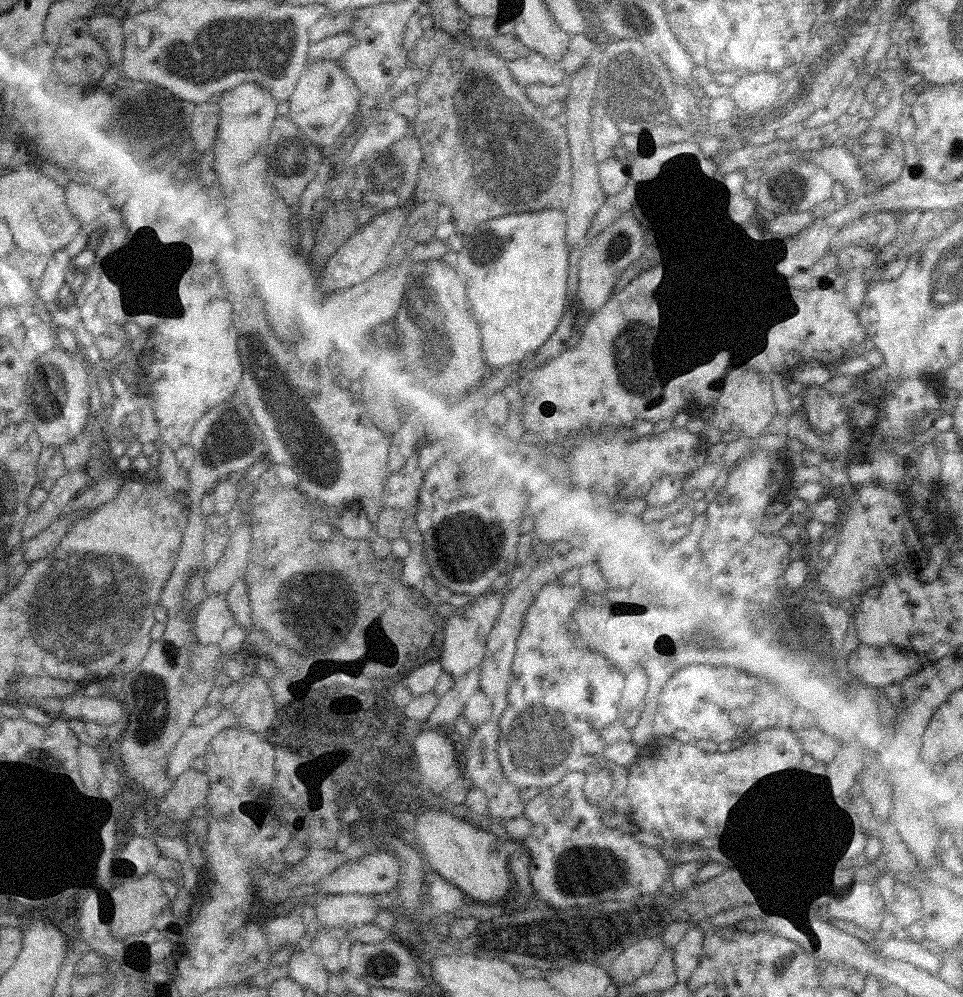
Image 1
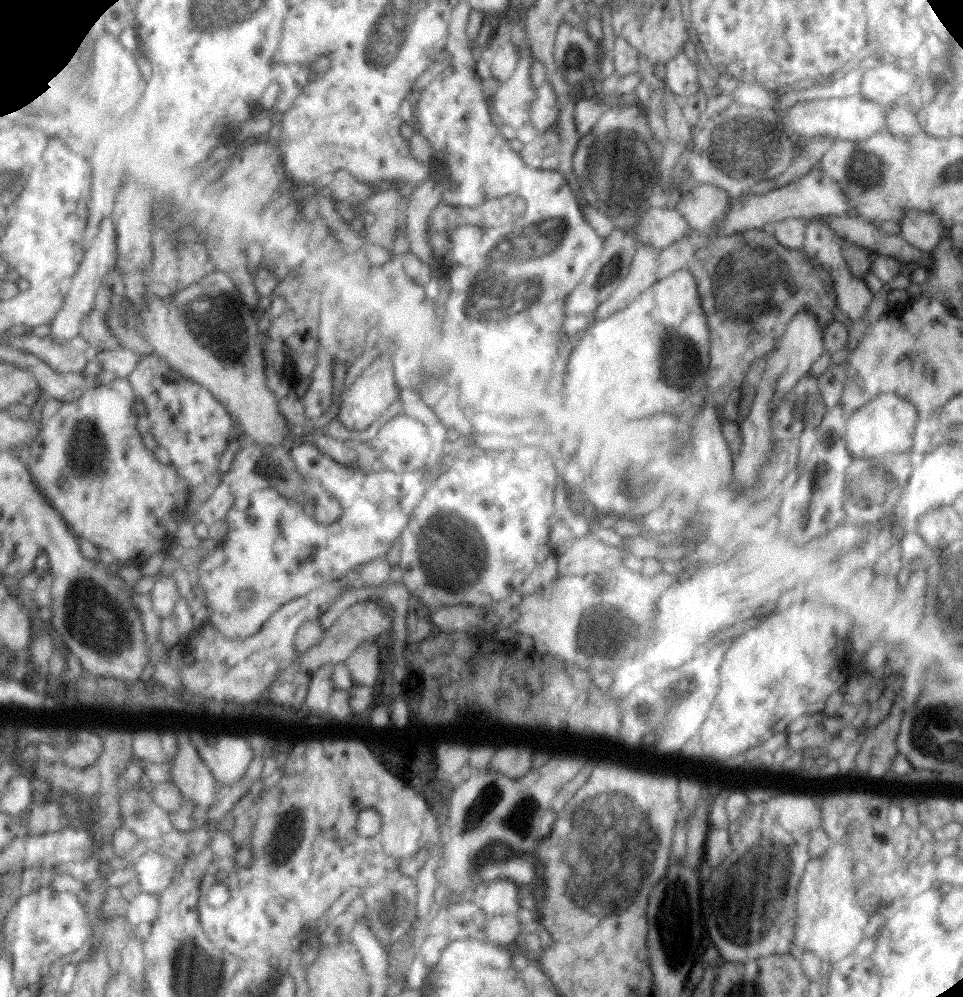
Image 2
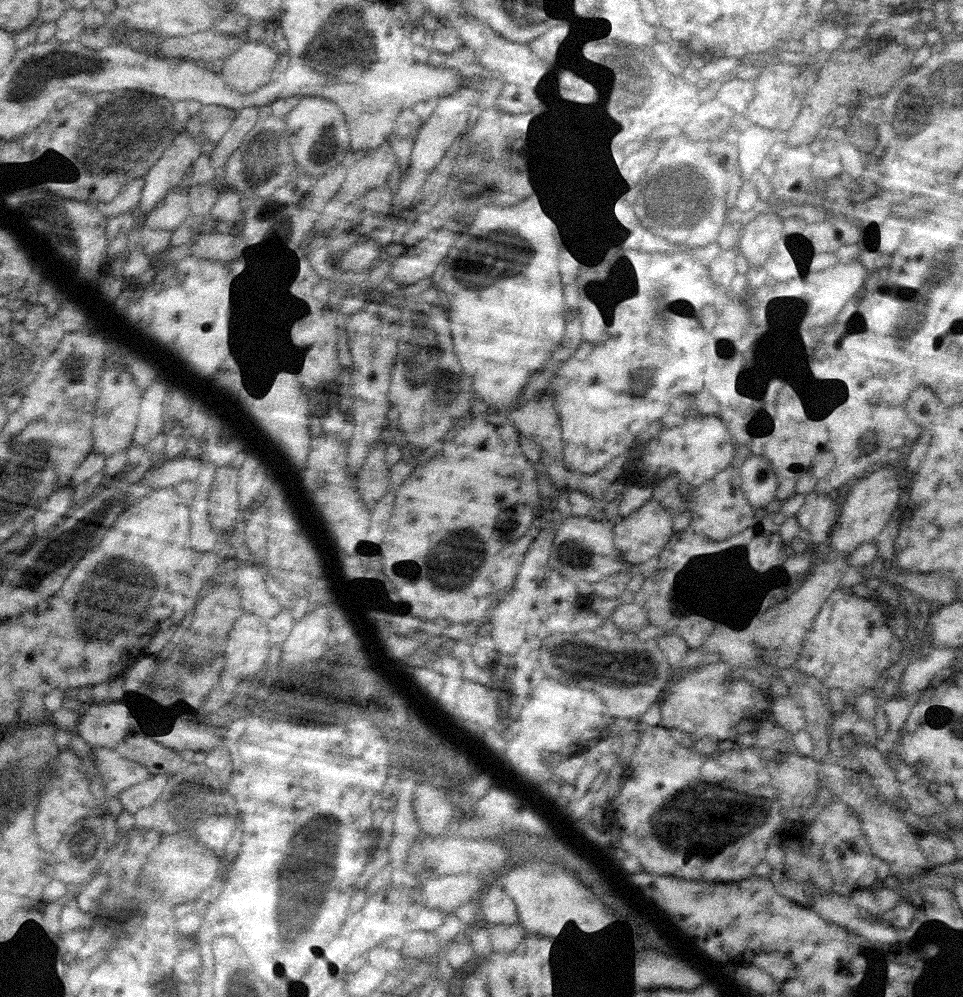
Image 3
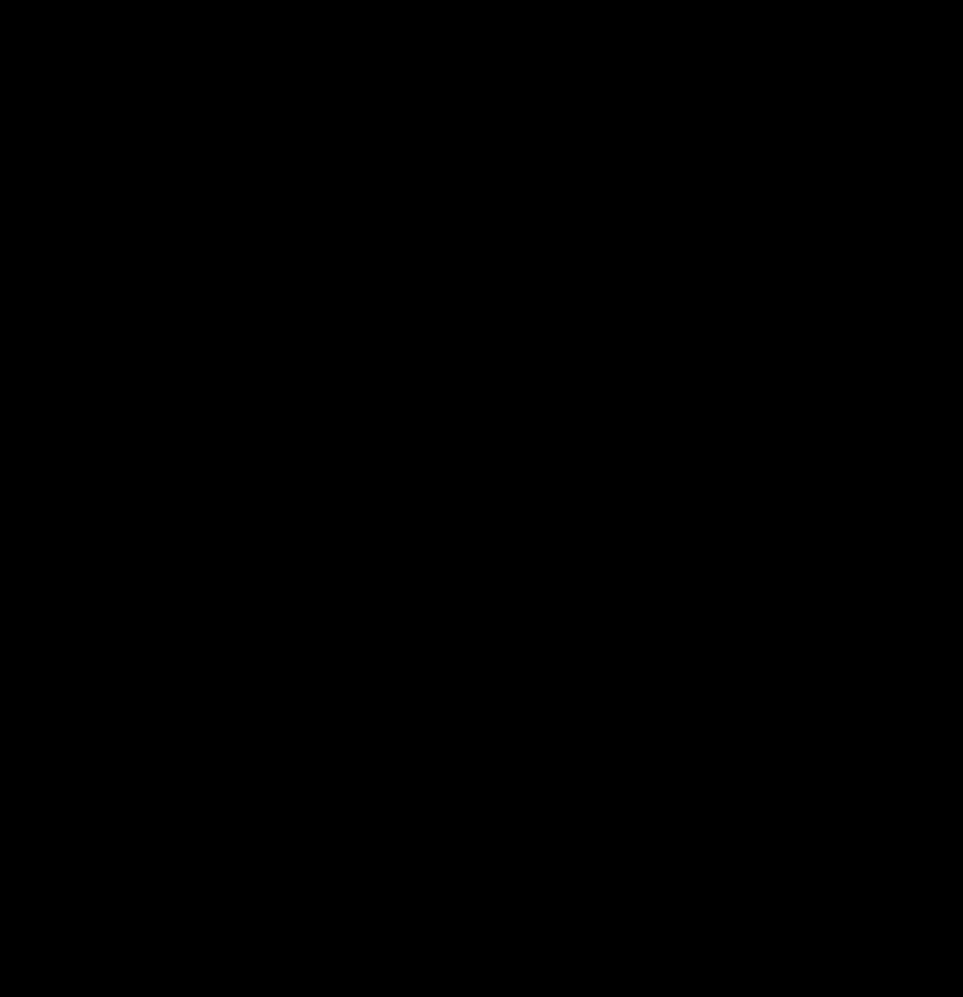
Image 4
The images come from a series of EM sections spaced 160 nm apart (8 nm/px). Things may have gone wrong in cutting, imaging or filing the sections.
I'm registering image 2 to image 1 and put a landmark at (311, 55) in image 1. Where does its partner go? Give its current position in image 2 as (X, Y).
(945, 406)

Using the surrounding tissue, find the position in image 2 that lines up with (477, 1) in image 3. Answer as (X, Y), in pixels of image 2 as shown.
(893, 222)

